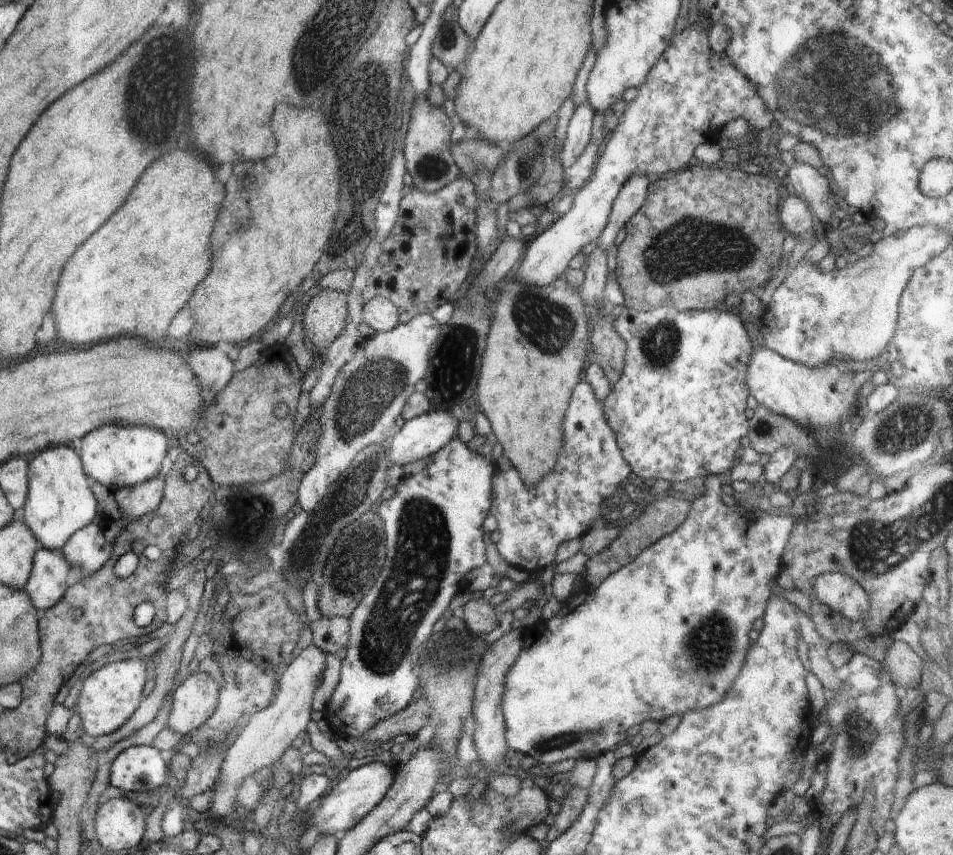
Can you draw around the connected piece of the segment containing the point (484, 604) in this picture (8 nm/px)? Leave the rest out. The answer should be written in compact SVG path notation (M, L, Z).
M471 599L462 607L460 615L466 626L478 637L484 637L498 626L496 607L490 601Z

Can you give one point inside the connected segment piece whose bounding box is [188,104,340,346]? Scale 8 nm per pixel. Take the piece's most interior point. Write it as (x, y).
(290, 200)

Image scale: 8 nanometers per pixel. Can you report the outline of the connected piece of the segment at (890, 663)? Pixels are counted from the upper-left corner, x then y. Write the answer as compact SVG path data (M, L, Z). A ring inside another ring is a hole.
M894 641L886 651L883 664L889 670L896 687L905 690L921 688L923 660L909 644Z

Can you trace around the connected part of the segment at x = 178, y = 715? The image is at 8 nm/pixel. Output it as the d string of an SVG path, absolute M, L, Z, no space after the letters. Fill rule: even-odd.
M198 672L184 677L173 692L167 726L187 739L217 709L221 691L208 673Z

